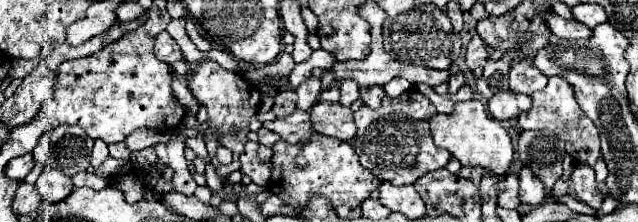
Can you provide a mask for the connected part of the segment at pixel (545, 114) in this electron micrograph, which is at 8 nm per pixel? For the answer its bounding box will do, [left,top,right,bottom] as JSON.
[517,76,601,166]

